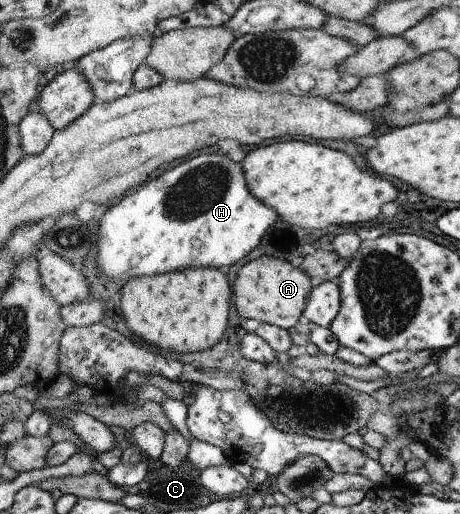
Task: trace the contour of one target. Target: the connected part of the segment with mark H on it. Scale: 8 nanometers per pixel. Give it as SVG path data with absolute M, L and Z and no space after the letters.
M219 152L212 153L211 155L199 155L199 157L183 161L181 165L165 171L165 173L151 181L145 181L144 184L141 184L141 188L137 189L133 195L123 197L115 207L111 207L101 217L99 237L97 237L97 251L95 252L97 265L99 265L101 273L107 279L113 279L113 281L117 282L127 282L132 280L133 277L149 277L149 275L157 275L157 273L177 272L179 269L186 269L187 267L217 267L217 269L228 269L228 267L235 265L240 259L251 253L261 243L261 239L267 233L267 229L271 225L275 225L279 219L279 215L277 215L275 209L271 209L269 205L263 205L253 195L253 191L249 191L249 185L245 181L245 169L239 163L231 161L228 156Z

